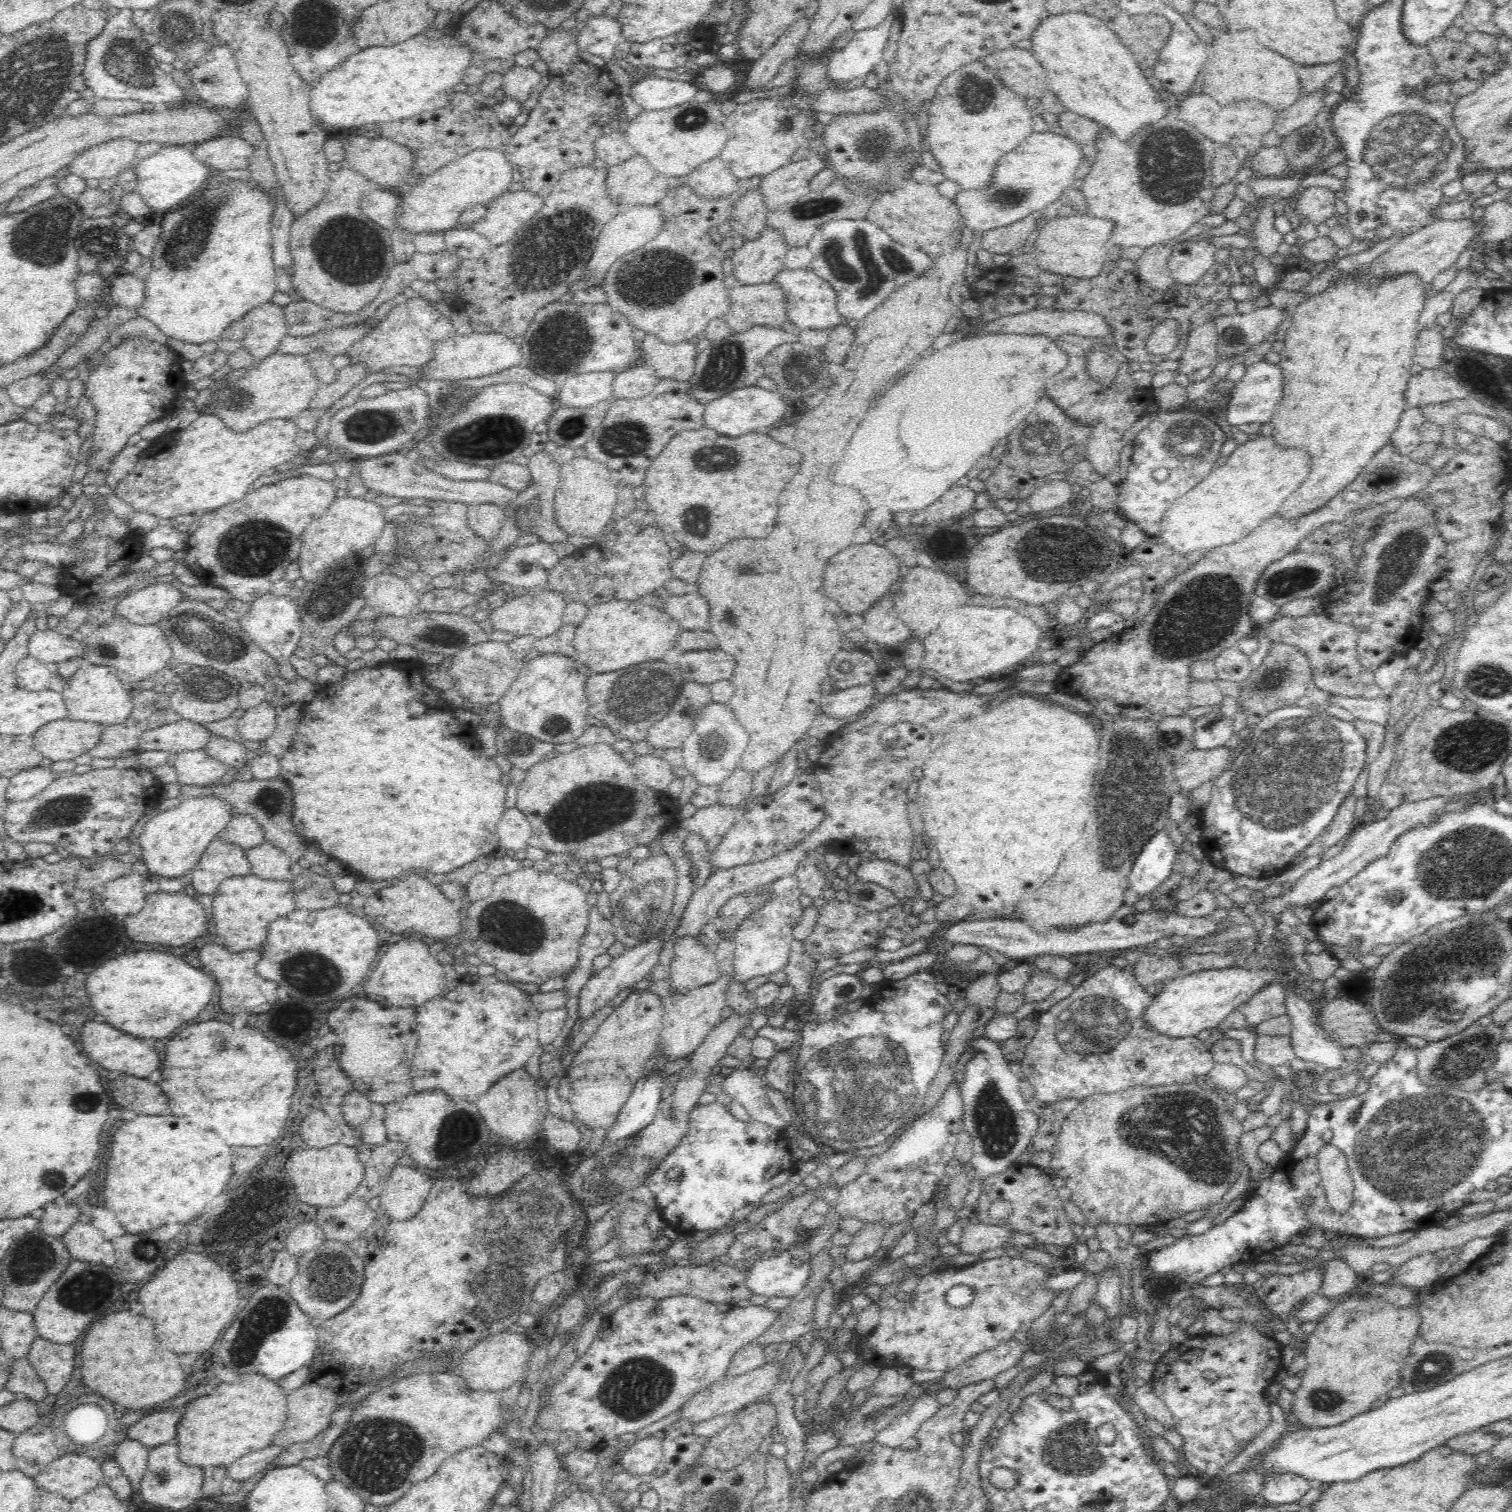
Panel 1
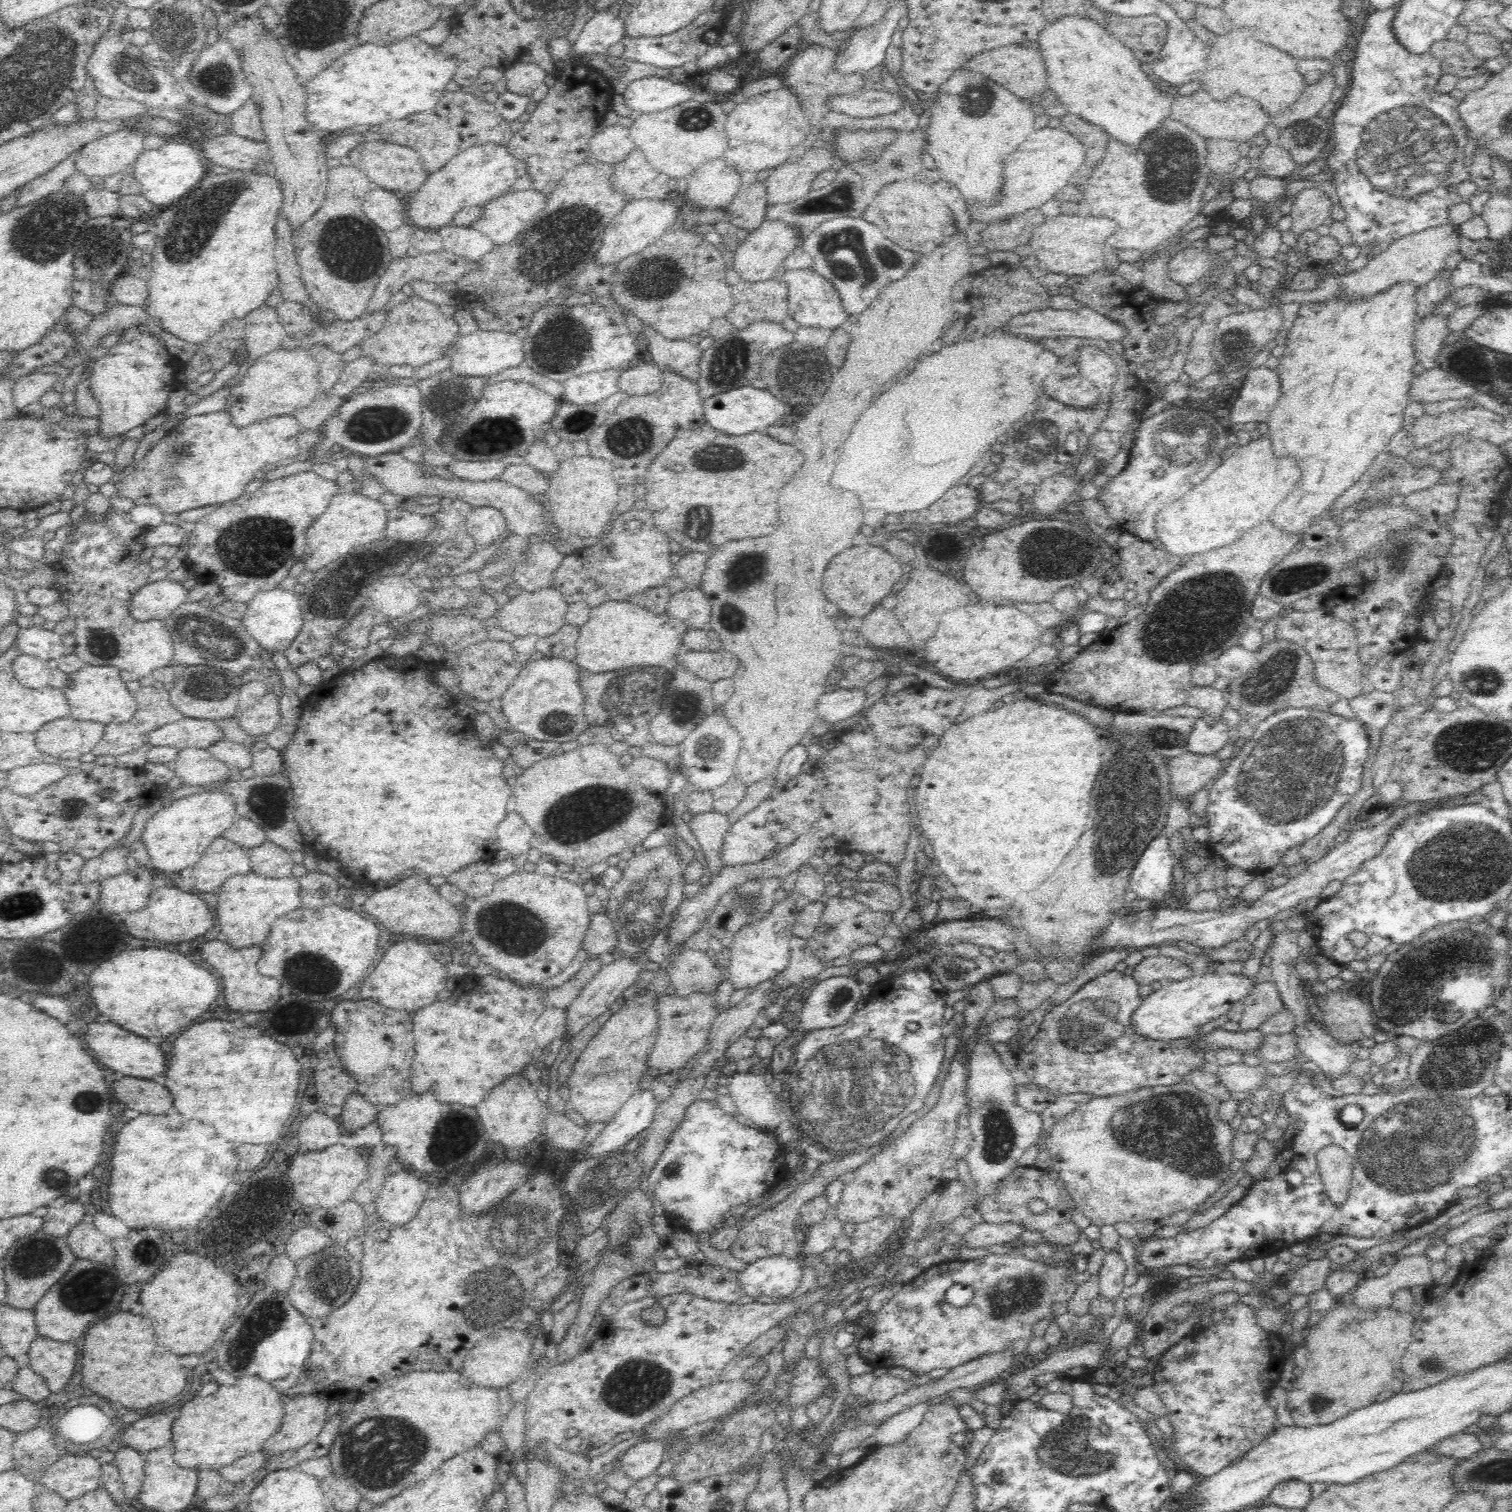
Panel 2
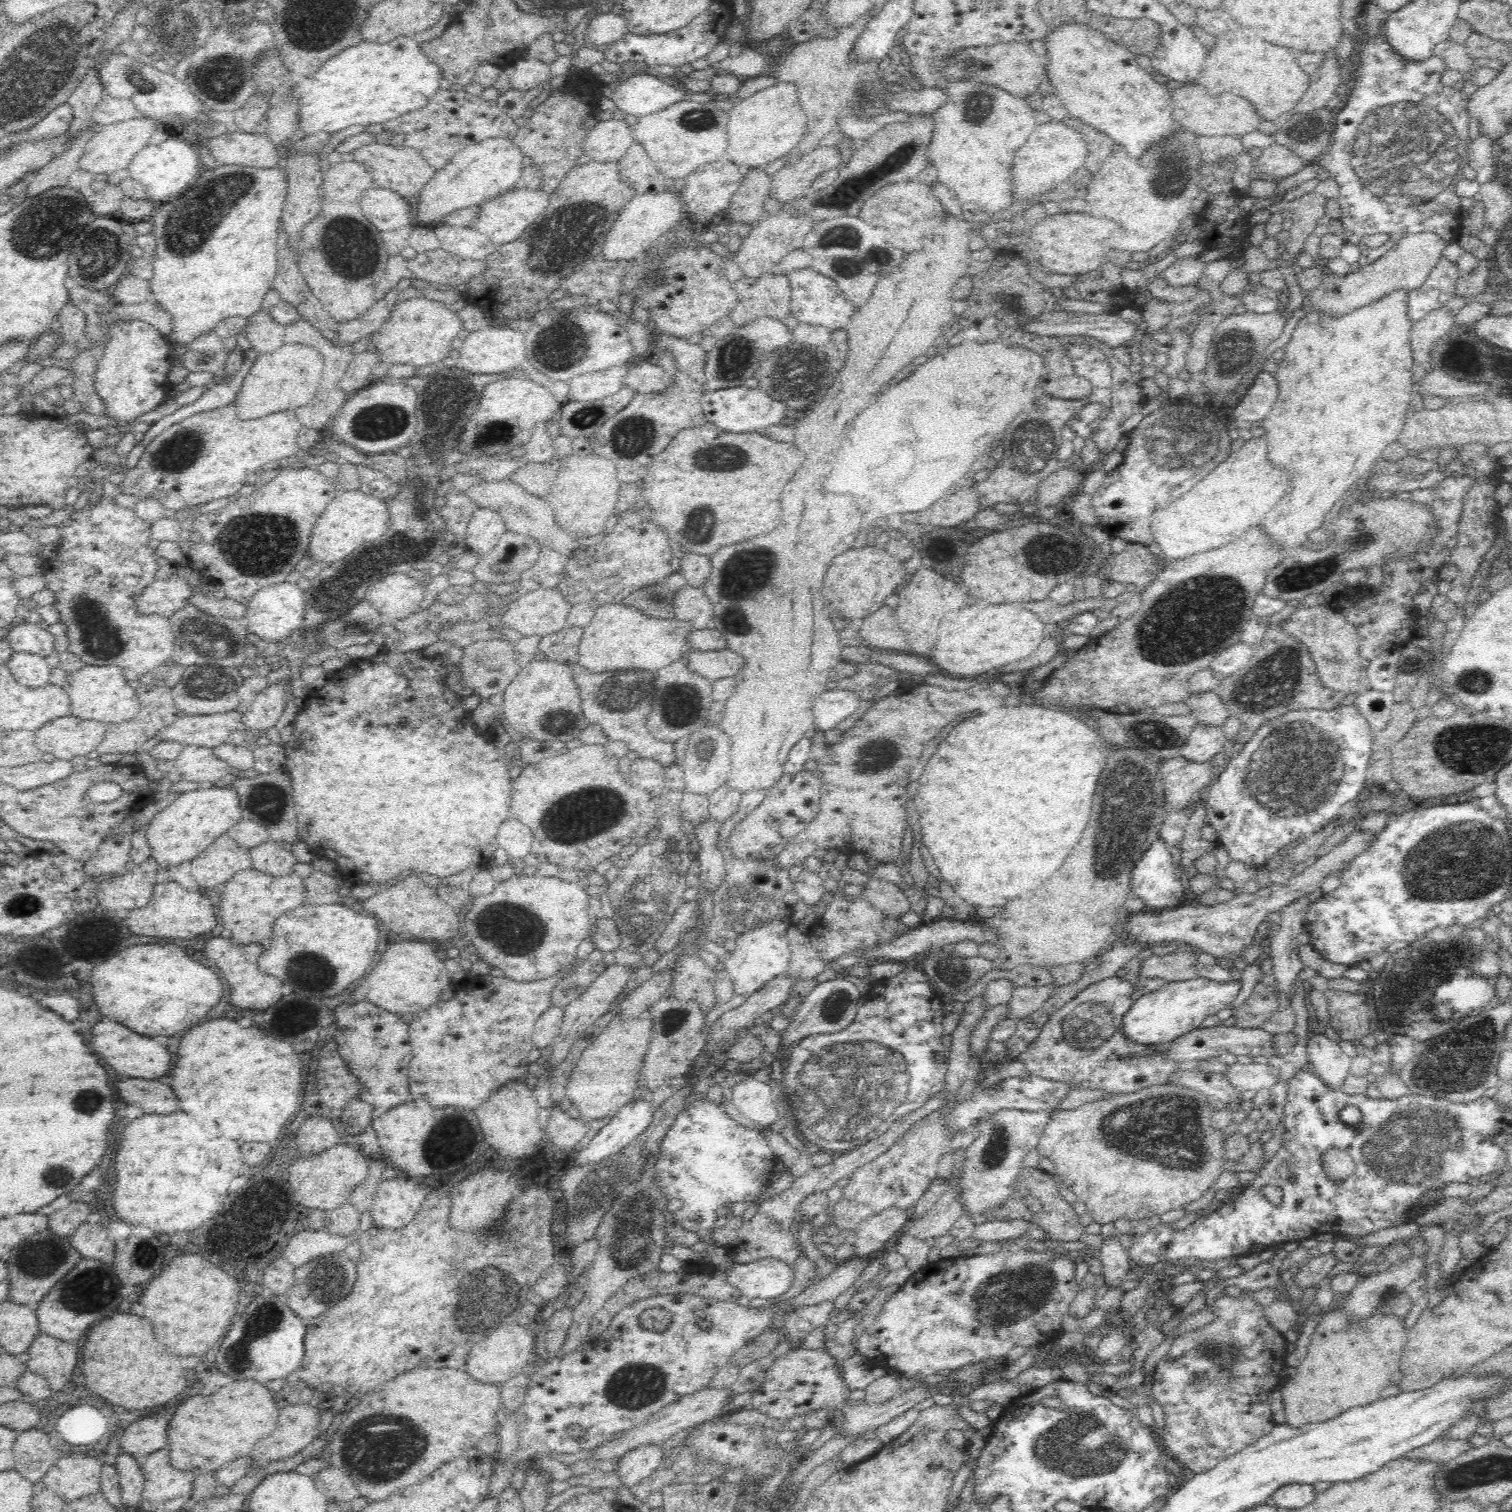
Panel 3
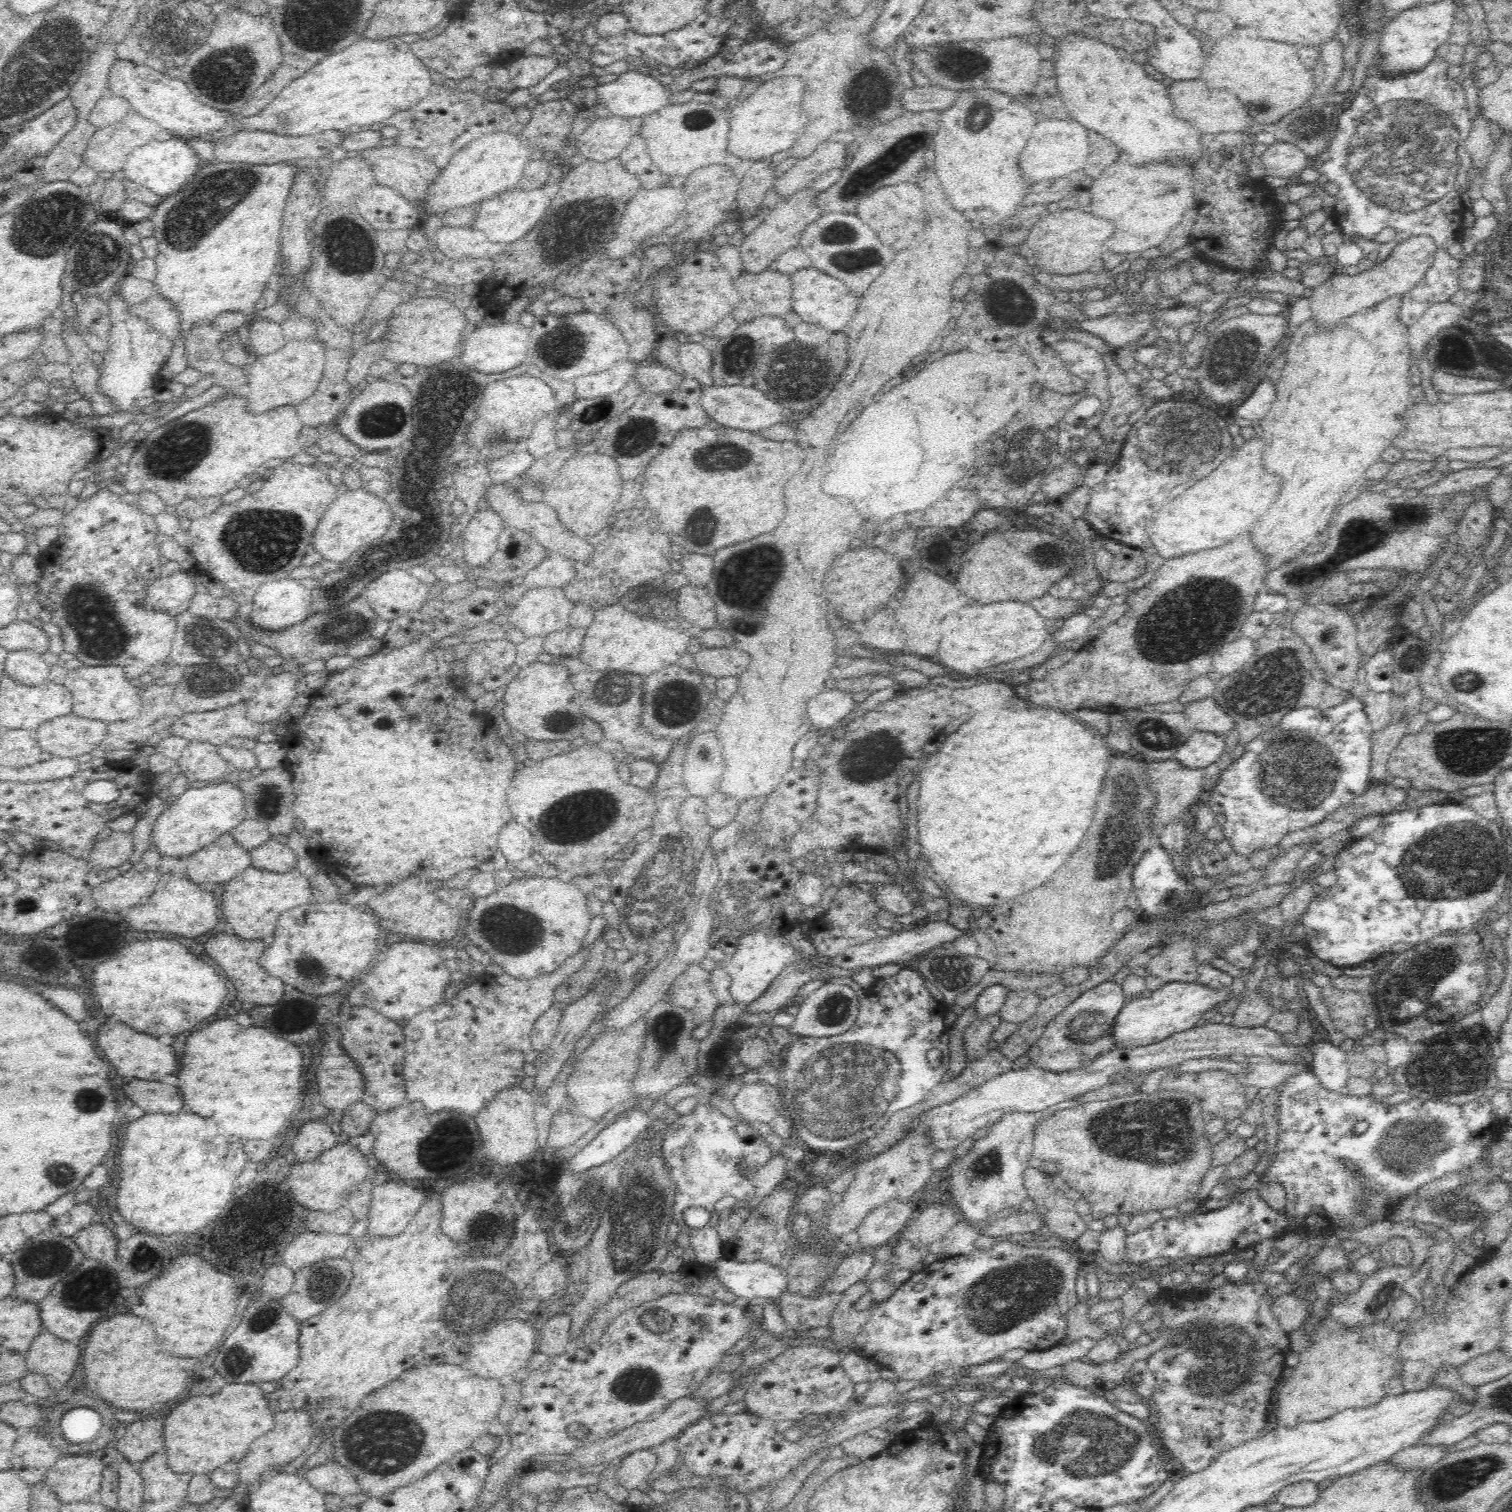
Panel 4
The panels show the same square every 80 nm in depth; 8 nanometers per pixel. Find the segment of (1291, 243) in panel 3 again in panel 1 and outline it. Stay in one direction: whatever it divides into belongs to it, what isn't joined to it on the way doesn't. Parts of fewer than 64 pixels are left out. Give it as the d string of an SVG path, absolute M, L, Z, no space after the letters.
M1306 188L1298 198L1296 214L1298 218L1308 219L1316 225L1325 223L1326 220L1336 216L1336 192L1328 188Z

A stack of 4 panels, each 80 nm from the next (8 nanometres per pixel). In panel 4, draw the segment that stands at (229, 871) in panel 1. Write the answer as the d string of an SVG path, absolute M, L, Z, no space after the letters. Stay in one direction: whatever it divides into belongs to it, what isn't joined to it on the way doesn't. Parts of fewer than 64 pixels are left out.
M230 833L203 846L198 852L187 856L185 861L188 876L196 884L230 882L238 872L244 872L251 866L249 851L242 848Z

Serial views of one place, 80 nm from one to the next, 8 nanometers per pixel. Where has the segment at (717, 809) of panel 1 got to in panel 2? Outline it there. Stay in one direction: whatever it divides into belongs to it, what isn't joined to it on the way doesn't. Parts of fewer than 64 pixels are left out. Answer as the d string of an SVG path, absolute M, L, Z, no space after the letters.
M715 810L696 814L688 823L702 848L710 874L718 874L718 871L725 867L722 861L722 846L730 825L728 815Z

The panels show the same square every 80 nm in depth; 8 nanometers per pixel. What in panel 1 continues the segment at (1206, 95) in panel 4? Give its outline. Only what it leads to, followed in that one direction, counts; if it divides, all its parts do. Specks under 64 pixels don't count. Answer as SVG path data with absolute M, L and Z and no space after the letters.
M1206 94L1192 95L1177 106L1180 108L1180 120L1191 124L1200 134L1204 134L1218 145L1244 146L1249 150L1249 157L1254 156L1264 146L1262 138L1273 130L1274 121L1279 115L1279 111L1274 112L1258 100L1240 100L1232 106L1220 106L1214 98Z

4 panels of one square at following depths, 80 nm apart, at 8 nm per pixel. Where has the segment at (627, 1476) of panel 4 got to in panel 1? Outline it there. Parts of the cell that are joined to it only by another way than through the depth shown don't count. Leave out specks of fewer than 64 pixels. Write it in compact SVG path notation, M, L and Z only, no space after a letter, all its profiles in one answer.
M654 1435L625 1447L617 1461L621 1463L624 1471L650 1478L661 1468L662 1459L663 1439L661 1435Z

